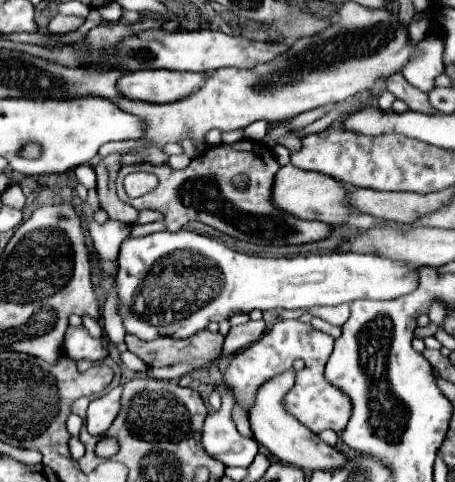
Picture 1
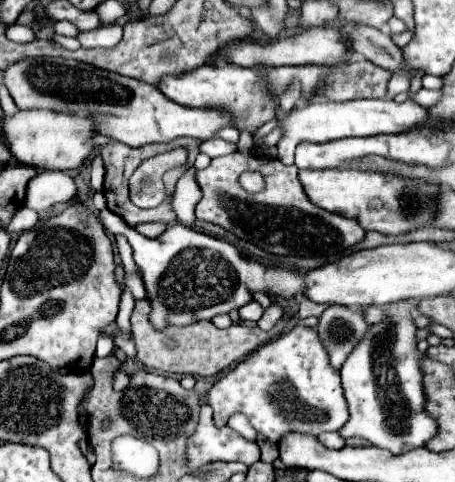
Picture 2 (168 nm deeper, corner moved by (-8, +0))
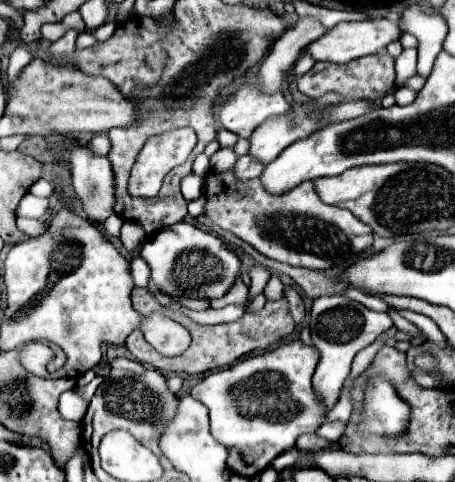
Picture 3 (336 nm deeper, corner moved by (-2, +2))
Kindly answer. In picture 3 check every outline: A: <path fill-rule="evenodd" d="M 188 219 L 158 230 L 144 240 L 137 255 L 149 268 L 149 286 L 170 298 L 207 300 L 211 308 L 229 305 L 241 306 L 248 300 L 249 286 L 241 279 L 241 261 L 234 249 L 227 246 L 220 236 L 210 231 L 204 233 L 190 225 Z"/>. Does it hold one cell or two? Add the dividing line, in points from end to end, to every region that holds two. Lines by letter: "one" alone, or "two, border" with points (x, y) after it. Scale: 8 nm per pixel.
A: two, border (240, 276), (235, 279), (220, 298), (213, 298), (209, 301)

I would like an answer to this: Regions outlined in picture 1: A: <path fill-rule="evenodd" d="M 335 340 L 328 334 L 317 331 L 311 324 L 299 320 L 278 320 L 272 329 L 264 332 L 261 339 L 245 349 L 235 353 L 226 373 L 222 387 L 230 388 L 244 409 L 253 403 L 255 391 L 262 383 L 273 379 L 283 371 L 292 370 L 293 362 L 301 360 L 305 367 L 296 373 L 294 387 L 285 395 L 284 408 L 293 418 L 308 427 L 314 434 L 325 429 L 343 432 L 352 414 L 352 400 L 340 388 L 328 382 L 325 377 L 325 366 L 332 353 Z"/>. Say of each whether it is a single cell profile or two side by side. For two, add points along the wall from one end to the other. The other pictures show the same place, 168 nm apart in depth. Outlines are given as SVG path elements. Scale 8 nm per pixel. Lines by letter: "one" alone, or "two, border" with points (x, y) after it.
A: one

